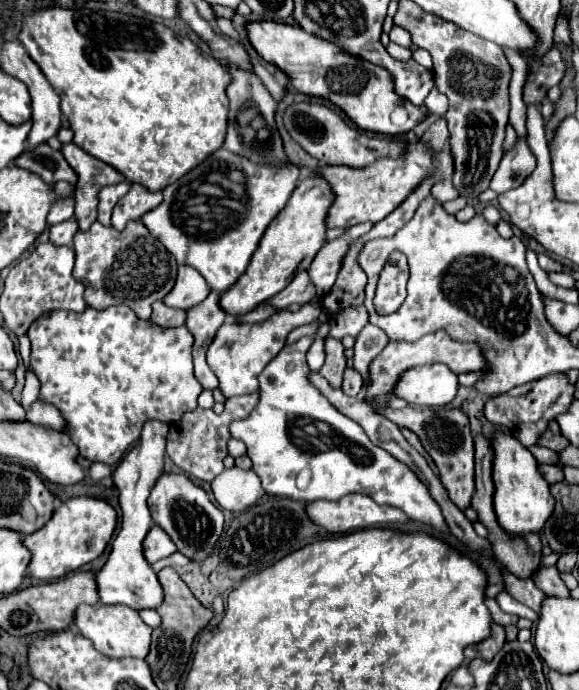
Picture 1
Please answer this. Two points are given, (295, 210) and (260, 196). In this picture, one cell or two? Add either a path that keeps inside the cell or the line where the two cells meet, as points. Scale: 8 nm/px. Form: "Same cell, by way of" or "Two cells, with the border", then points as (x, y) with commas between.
Two cells, with the border (260, 239), (264, 236), (268, 225), (275, 220), (276, 215), (287, 205), (292, 191), (296, 188), (297, 182), (299, 182), (303, 175)

